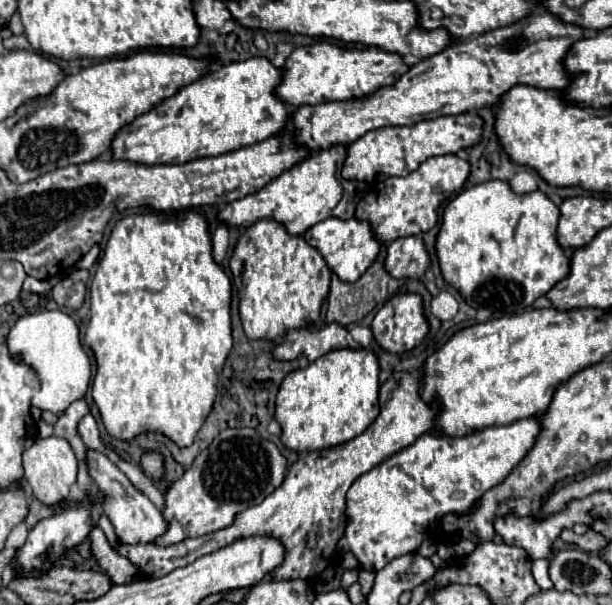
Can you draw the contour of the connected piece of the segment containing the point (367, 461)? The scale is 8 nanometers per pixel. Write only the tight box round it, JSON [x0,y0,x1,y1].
[116,371,436,581]

